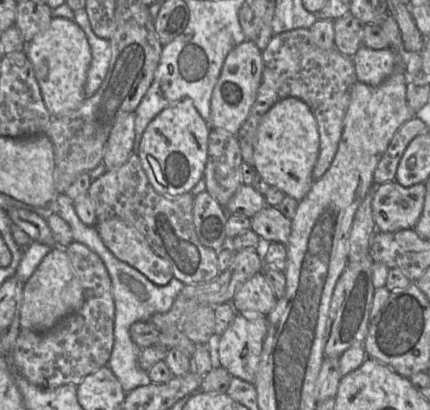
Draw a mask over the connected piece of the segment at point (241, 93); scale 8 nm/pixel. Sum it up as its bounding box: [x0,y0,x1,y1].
[209,40,263,135]

